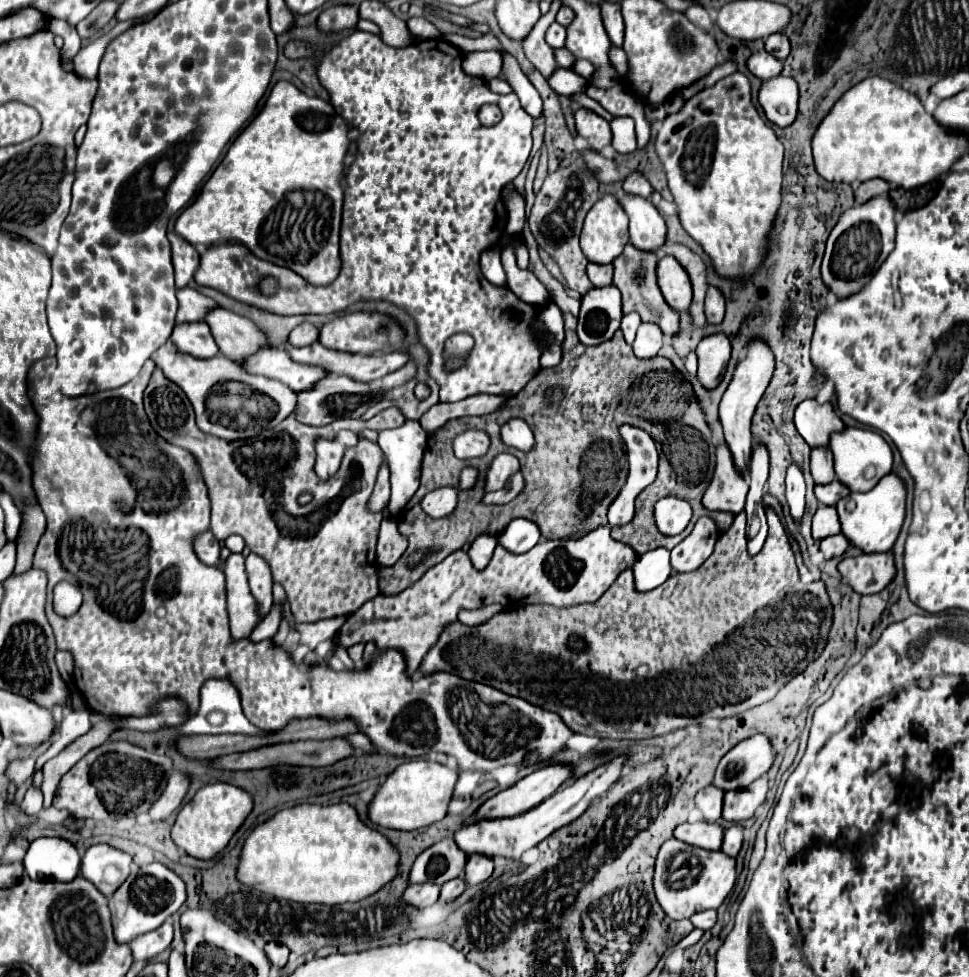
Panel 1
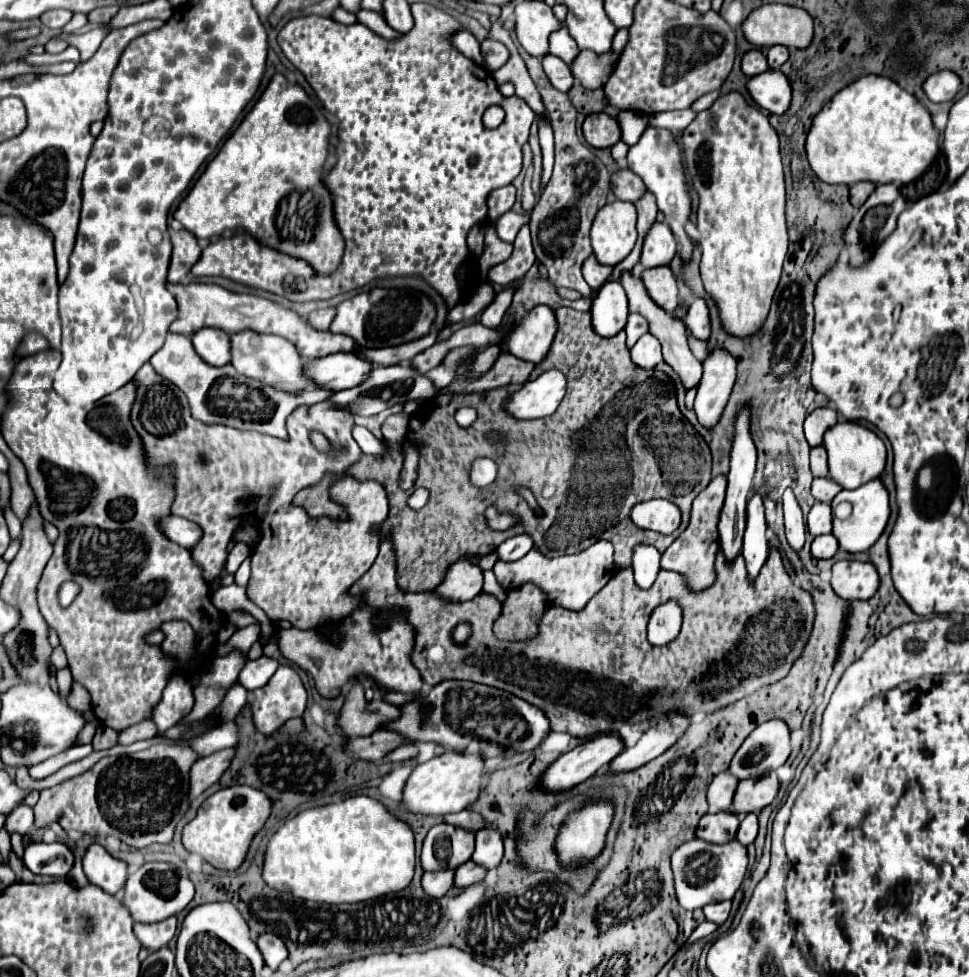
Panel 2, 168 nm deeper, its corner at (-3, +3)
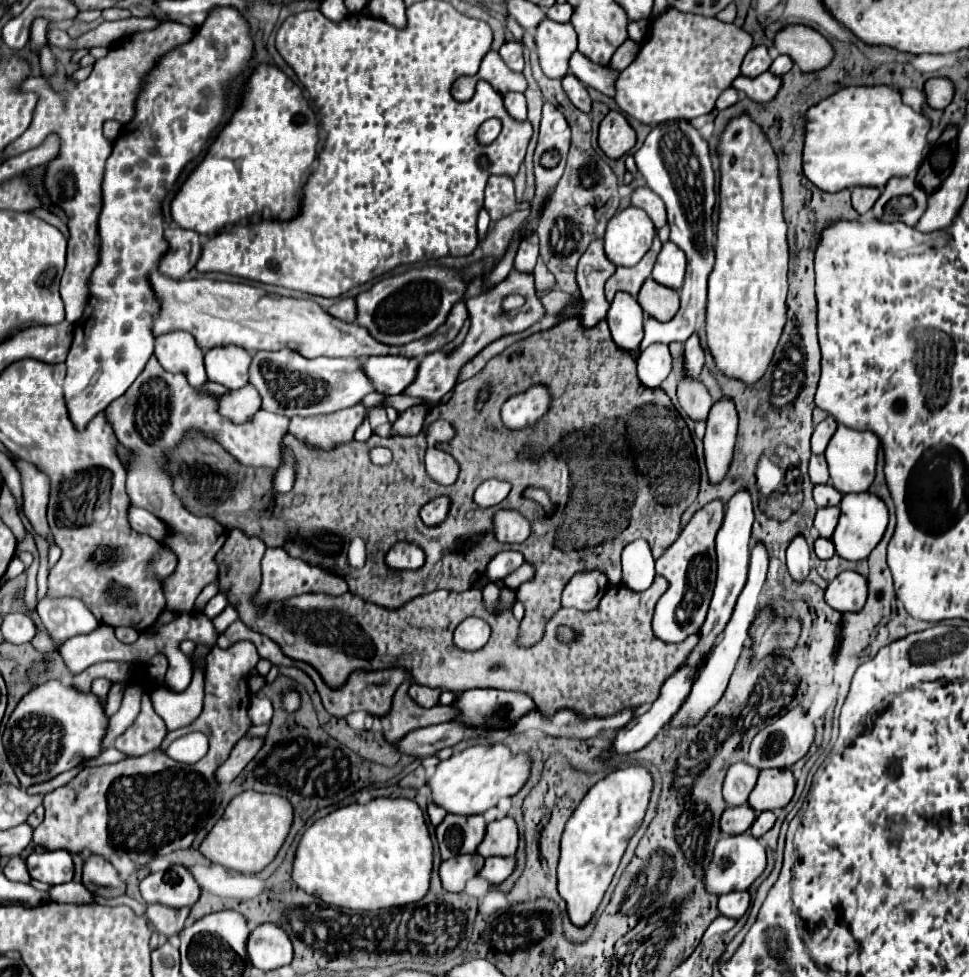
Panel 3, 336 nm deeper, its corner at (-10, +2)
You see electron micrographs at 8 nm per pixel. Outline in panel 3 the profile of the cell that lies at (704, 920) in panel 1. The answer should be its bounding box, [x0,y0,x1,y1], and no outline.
[719,892,749,920]

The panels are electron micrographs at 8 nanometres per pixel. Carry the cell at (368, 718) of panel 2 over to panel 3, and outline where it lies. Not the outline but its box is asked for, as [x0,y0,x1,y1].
[381,684,455,742]

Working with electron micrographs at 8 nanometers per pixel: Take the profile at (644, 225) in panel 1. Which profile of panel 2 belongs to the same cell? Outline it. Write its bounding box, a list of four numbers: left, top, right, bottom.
[640,223,678,269]

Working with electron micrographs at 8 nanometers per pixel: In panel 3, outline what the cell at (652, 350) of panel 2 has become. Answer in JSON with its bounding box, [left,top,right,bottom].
[637,344,671,386]

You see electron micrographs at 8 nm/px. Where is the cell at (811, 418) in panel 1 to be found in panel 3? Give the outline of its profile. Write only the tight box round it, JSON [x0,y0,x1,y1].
[811,416,837,454]

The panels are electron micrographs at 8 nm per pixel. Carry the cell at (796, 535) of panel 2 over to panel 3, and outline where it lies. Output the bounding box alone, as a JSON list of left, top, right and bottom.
[787,534,811,582]

